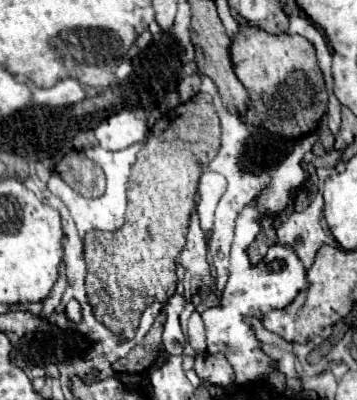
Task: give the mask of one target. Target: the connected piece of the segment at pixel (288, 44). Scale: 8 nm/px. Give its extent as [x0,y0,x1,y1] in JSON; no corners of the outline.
[231,25,327,137]

